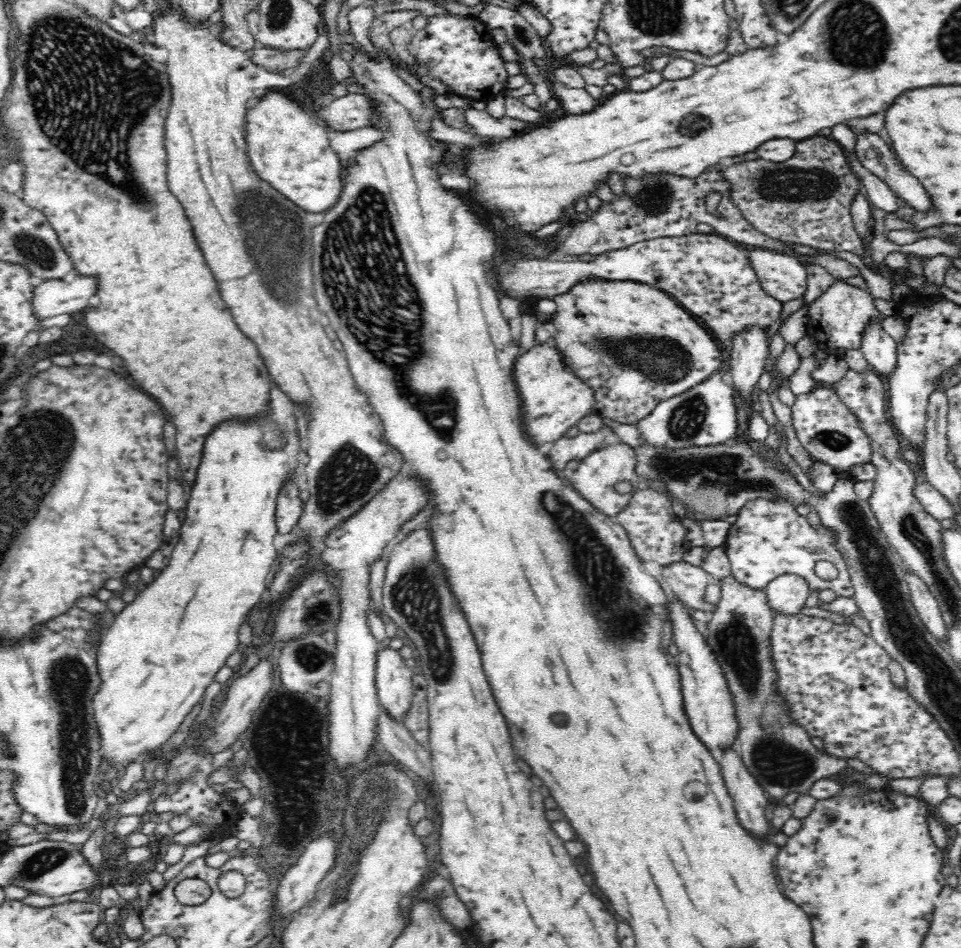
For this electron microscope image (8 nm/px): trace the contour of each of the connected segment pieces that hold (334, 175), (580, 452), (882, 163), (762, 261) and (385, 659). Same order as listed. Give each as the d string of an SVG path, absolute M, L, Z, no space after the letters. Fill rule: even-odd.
M270 91L262 98L255 102L251 107L248 106L246 114L246 142L247 142L247 155L254 172L259 176L263 182L269 184L276 192L286 197L292 204L295 204L298 208L301 208L304 212L312 212L312 214L324 214L328 210L332 210L336 206L340 198L340 192L342 192L342 168L340 168L340 162L338 162L338 154L331 147L330 139L326 128L322 128L315 120L310 111L305 110L302 105L296 103L295 100L277 91Z
M602 426L594 432L581 432L574 438L564 436L552 441L550 450L546 453L550 457L551 466L557 470L566 467L570 460L582 460L588 456L594 449L602 444L610 443L610 439L616 439L616 430L612 426Z
M857 134L856 154L864 168L885 182L895 195L906 199L917 211L929 209L929 196L923 186L896 160L894 151L884 141L884 134Z
M752 248L747 254L748 263L766 294L783 303L804 297L806 268L796 258L764 248Z
M383 643L375 652L375 687L377 698L386 711L402 720L408 712L412 686L412 669L404 664L407 652L394 650Z

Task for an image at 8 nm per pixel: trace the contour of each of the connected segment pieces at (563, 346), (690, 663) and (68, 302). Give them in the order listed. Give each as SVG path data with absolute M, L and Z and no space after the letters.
M592 280L576 284L566 294L553 298L557 310L549 320L556 328L552 339L564 355L567 366L594 389L596 404L592 413L611 418L620 424L635 424L650 414L662 400L689 391L722 371L724 356L712 335L696 322L694 316L690 316L668 294L664 294L663 290L650 288L646 284L630 284L630 280L616 284L590 282Z
M670 596L665 602L667 620L671 624L672 642L678 648L678 668L680 668L680 682L684 694L686 715L689 717L693 732L701 738L704 745L712 751L713 749L724 750L728 746L735 746L738 736L738 723L736 713L731 702L731 694L727 687L721 664L716 659L716 653L712 645L706 641L704 633L696 628L692 614L688 607L675 596Z
M77 275L74 282L46 280L33 287L31 312L37 320L74 314L86 308L95 294L95 279L89 276Z

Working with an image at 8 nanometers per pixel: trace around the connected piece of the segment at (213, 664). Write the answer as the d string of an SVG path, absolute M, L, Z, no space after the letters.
M270 381L270 404L268 418L256 418L252 424L239 424L239 422L222 422L220 430L210 436L210 440L205 440L206 456L202 456L198 472L196 472L196 482L190 488L190 502L186 504L186 519L181 523L178 542L174 544L174 550L170 556L168 565L156 572L155 579L148 584L141 585L134 600L126 605L124 609L114 617L110 626L103 632L100 644L95 648L95 668L100 674L100 686L91 696L92 718L96 722L98 730L98 739L100 739L100 758L99 775L108 780L116 775L121 775L126 770L128 764L132 762L143 763L149 759L150 754L159 753L162 745L178 730L180 725L186 719L186 716L192 711L196 704L201 703L204 690L212 684L216 674L225 665L226 658L236 650L242 649L238 641L238 632L240 626L248 620L250 610L260 602L264 590L269 588L270 579L275 571L275 565L280 557L280 551L274 546L274 538L278 534L278 527L275 523L275 498L278 489L285 481L285 478L292 474L298 466L298 452L300 452L299 437L293 436L296 432L293 403L290 397L275 384Z

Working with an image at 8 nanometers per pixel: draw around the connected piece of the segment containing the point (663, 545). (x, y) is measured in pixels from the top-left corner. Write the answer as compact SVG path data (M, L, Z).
M644 488L633 494L624 510L616 515L616 522L625 528L639 558L644 561L654 560L662 566L682 561L682 555L689 547L681 519L665 495L651 493Z

